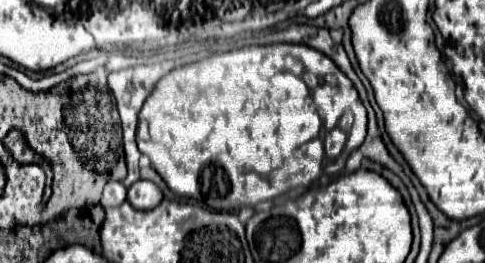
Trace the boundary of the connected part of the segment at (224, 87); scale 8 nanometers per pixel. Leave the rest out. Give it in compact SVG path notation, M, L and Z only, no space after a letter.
M275 43L275 45L263 45L263 47L255 45L255 47L227 51L211 59L203 59L197 63L173 69L171 73L161 77L161 81L153 87L151 95L145 99L141 107L139 125L137 125L137 147L143 155L149 157L155 171L161 175L161 179L167 183L167 187L175 195L203 201L211 209L217 209L217 211L237 211L241 207L255 207L265 201L273 201L275 197L283 195L289 189L309 187L321 175L341 173L349 153L363 143L365 131L367 131L367 111L357 95L357 89L347 79L347 75L333 61L329 61L329 57L325 57L321 51L315 51L307 45Z

